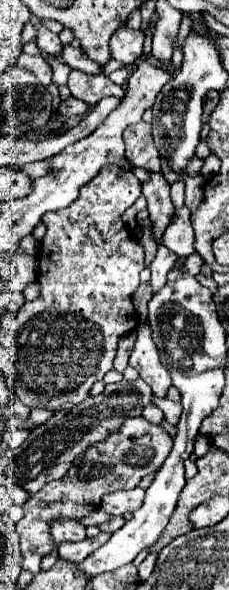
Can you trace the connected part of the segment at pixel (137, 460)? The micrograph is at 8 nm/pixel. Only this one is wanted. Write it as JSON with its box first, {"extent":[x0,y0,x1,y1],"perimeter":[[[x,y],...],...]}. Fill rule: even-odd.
{"extent":[16,418,172,574],"perimeter":[[[126,418],[118,430],[108,432],[108,438],[92,444],[78,460],[74,460],[72,478],[52,480],[40,492],[36,492],[24,504],[24,518],[16,524],[16,532],[20,536],[20,552],[22,552],[22,570],[38,574],[40,560],[46,552],[50,552],[50,524],[54,520],[72,518],[80,520],[98,508],[98,500],[108,492],[132,490],[138,482],[150,474],[158,472],[172,450],[172,436],[160,426],[138,418]]]}

